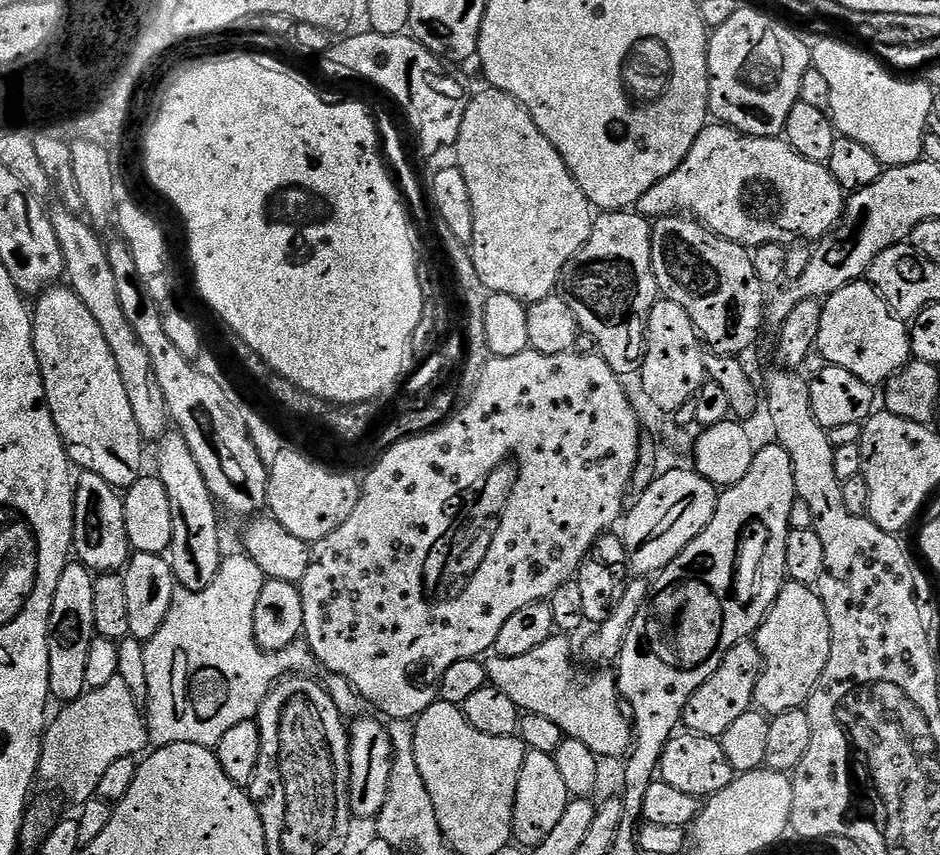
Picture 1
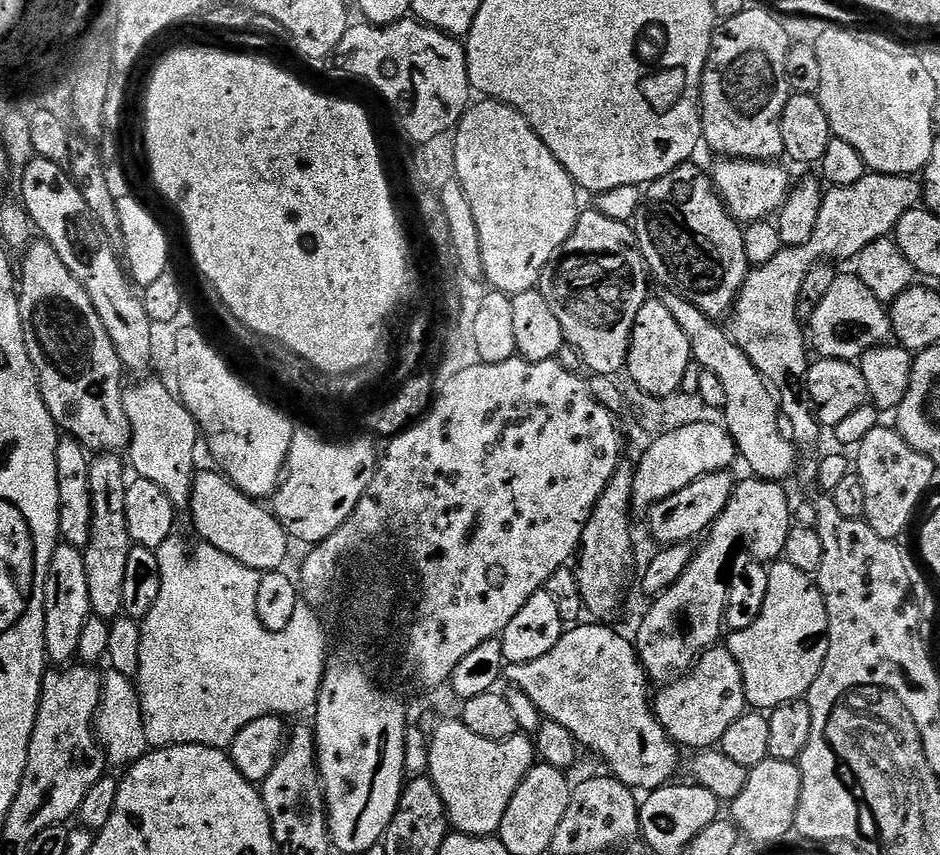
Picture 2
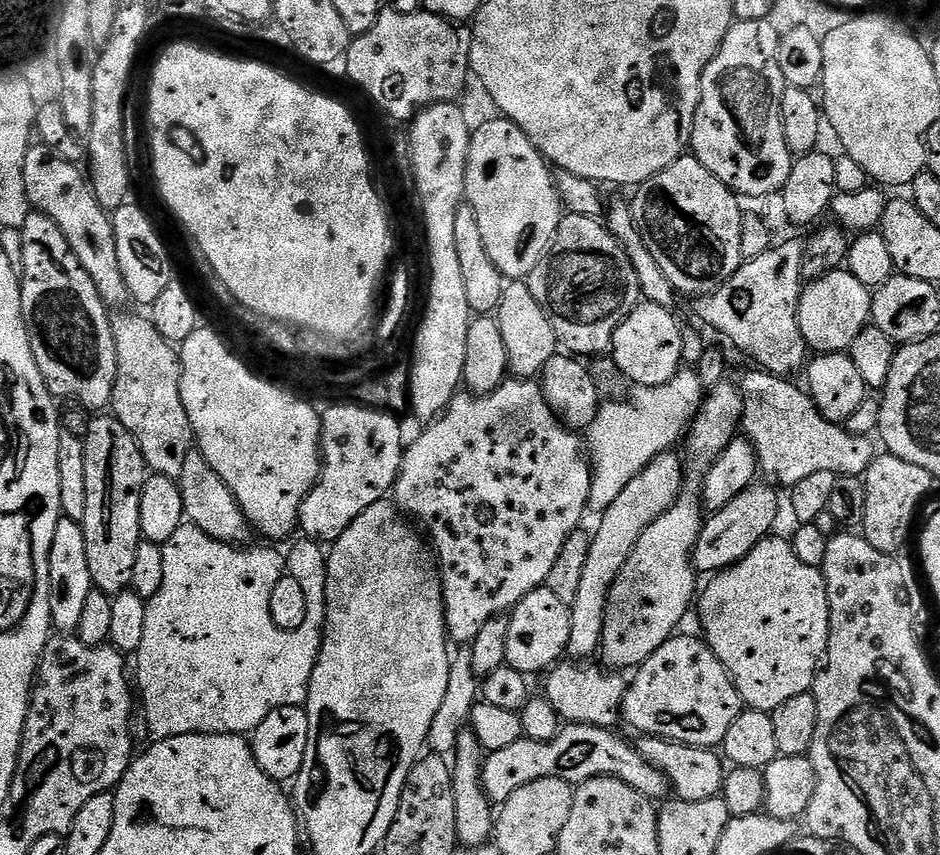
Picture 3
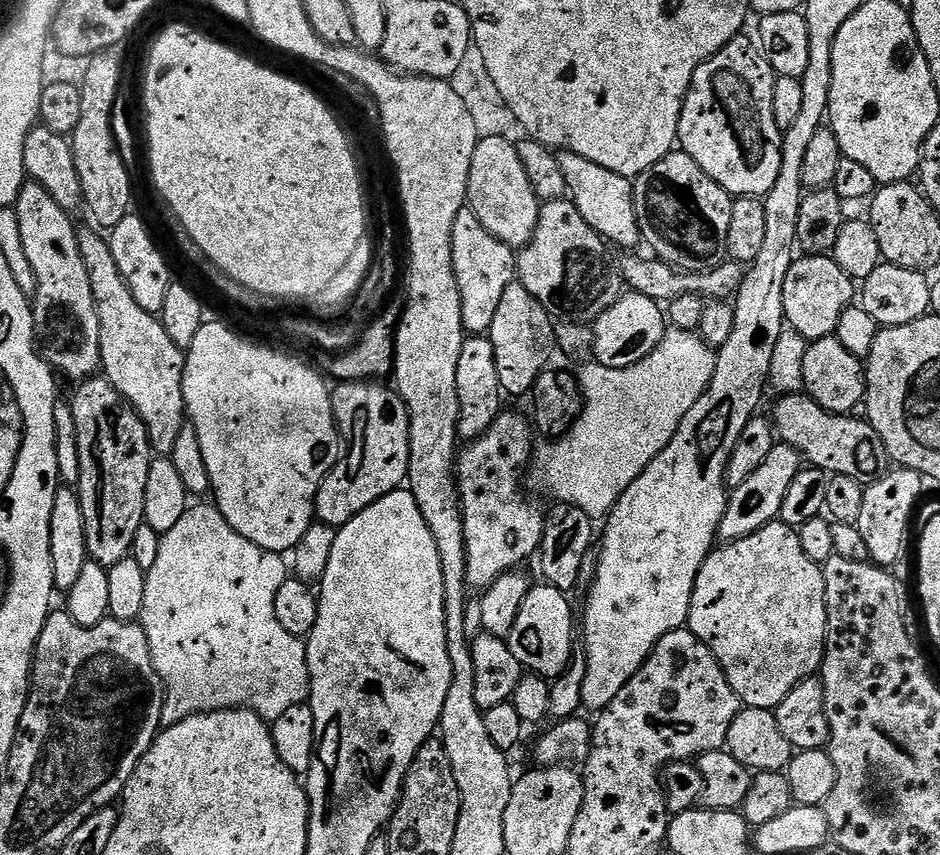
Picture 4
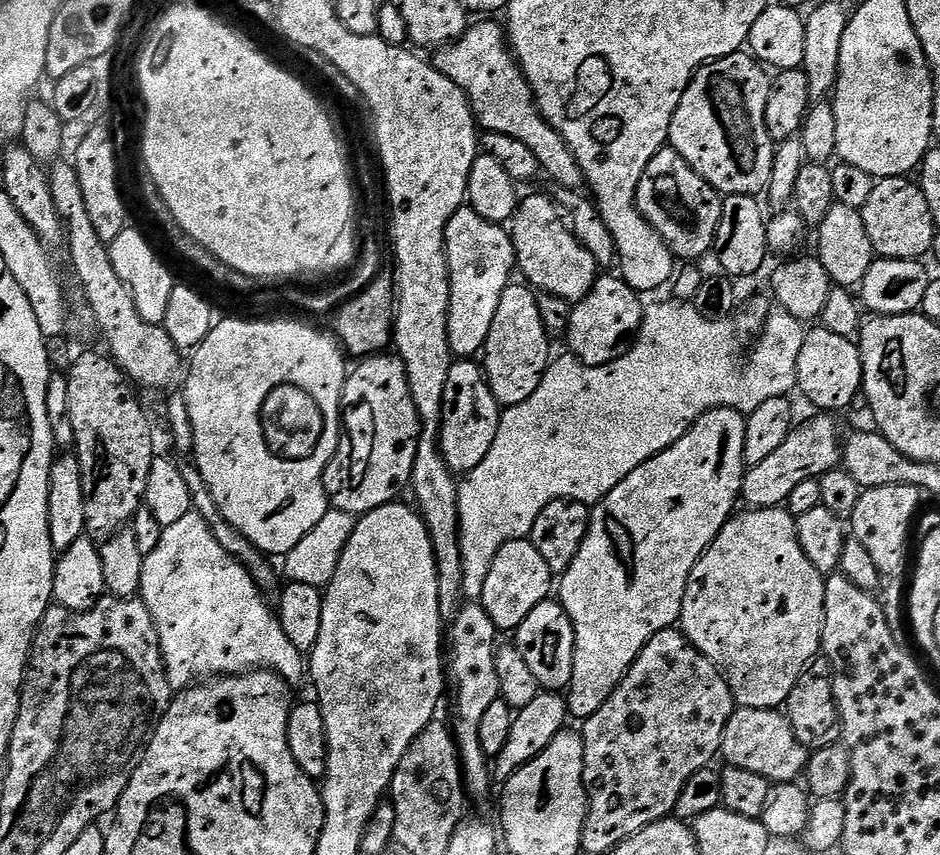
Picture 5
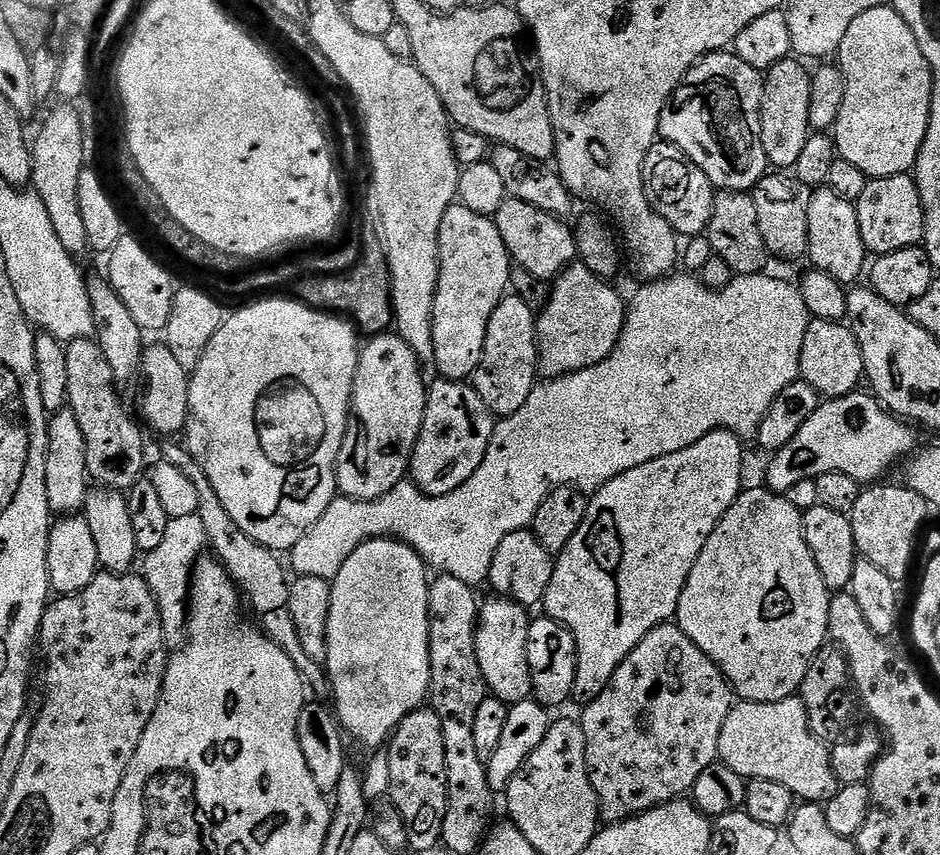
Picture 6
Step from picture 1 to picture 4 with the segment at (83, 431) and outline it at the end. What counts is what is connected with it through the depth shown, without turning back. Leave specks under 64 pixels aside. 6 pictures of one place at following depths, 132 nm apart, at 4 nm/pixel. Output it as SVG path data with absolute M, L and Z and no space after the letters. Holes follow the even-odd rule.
M37 180L24 183L14 207L18 218L18 231L22 234L22 246L26 249L26 259L30 262L30 270L34 270L36 279L36 291L30 303L38 351L44 361L61 377L69 376L70 379L76 380L75 382L95 377L102 368L100 323L94 302L94 290L90 290L90 274L84 265L84 256L80 253L78 228L72 225L73 217L66 210L62 210L62 206L54 202L54 198L50 198L50 190L43 188Z

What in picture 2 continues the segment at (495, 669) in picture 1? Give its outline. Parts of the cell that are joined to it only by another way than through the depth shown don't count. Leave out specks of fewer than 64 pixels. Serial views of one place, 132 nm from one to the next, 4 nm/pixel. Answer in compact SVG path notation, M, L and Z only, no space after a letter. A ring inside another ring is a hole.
M581 622L569 627L550 654L542 654L542 658L534 658L534 662L508 664L503 679L509 680L507 683L511 687L522 690L522 694L534 702L544 720L553 720L558 722L558 726L566 726L566 730L570 730L570 734L574 734L580 743L581 749L588 751L589 748L594 755L601 756L608 763L607 771L620 783L647 794L656 788L665 788L677 779L681 749L656 719L650 703L650 692L648 696L650 681L640 664L635 643L629 637L627 640L619 636L612 628L601 622Z

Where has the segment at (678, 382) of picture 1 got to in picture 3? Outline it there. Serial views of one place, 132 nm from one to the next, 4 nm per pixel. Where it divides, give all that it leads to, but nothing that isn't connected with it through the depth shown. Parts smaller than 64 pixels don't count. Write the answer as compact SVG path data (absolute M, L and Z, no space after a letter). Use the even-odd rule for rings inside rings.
M641 302L632 309L632 313L621 319L620 325L614 330L614 338L610 349L611 358L618 366L620 376L625 381L633 380L633 385L641 388L653 388L662 386L682 368L682 338L680 337L681 325L676 325L673 313L667 308Z

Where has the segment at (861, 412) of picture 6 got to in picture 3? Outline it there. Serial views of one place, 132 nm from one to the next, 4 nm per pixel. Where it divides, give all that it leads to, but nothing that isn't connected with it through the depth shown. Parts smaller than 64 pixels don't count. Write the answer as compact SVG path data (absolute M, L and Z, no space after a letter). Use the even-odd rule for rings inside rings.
M753 482L749 488L742 490L742 494L738 494L738 498L734 498L734 502L722 506L705 519L698 534L698 542L692 550L692 566L697 573L704 574L704 572L708 572L707 574L715 574L723 572L725 568L732 567L733 564L739 562L746 554L750 554L750 550L758 541L764 539L765 536L775 529L772 527L775 526L776 515L780 512L780 500L776 497L775 492L777 489L771 483L760 483Z

